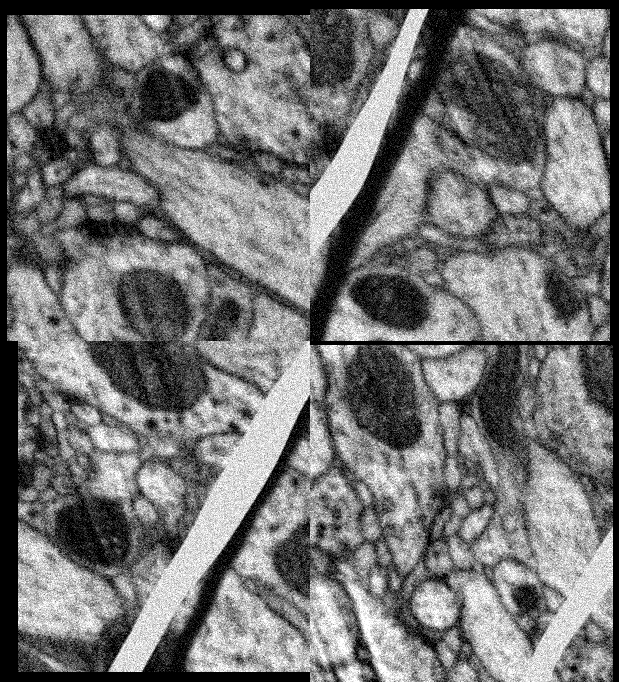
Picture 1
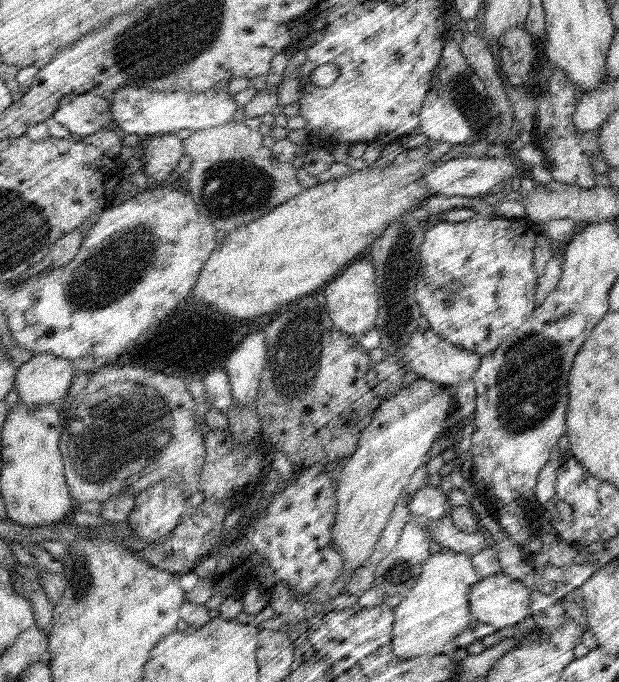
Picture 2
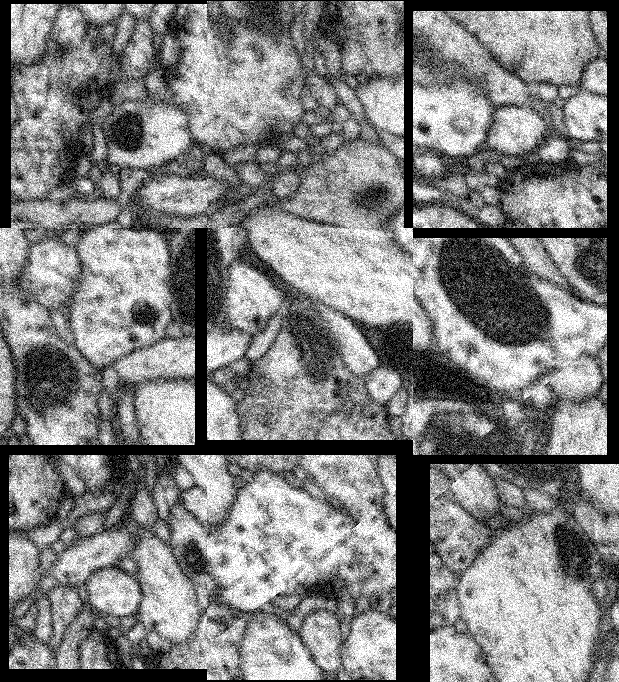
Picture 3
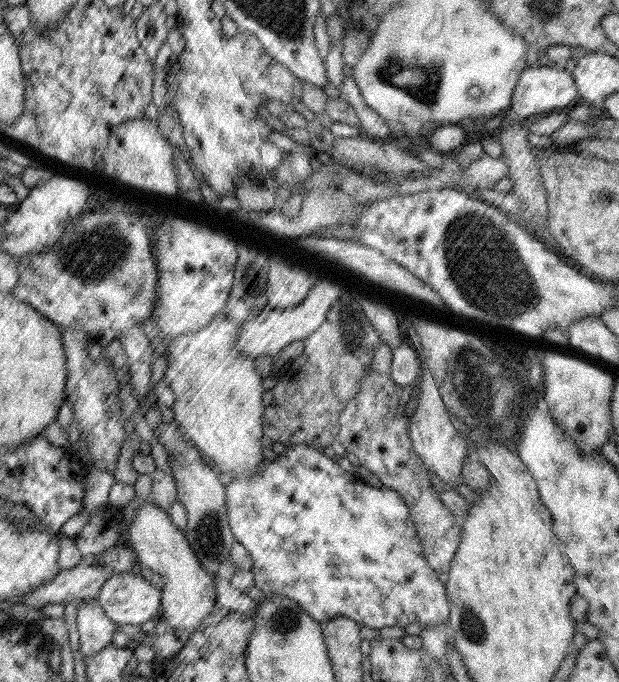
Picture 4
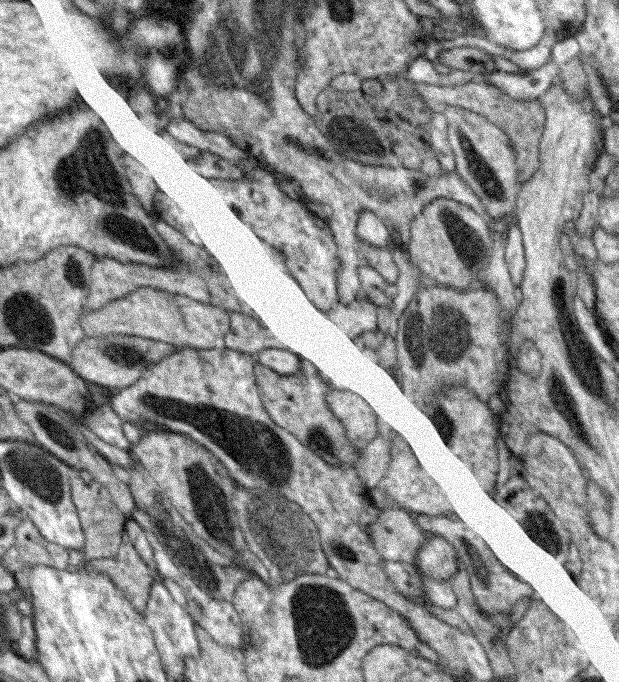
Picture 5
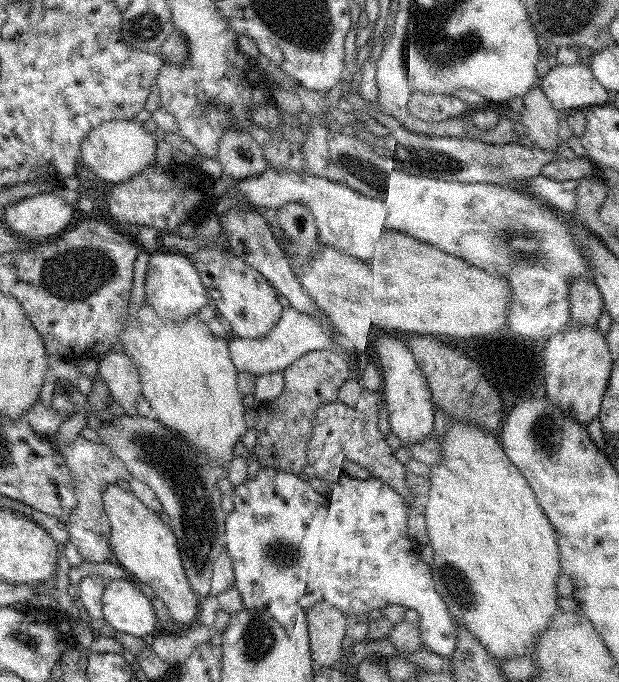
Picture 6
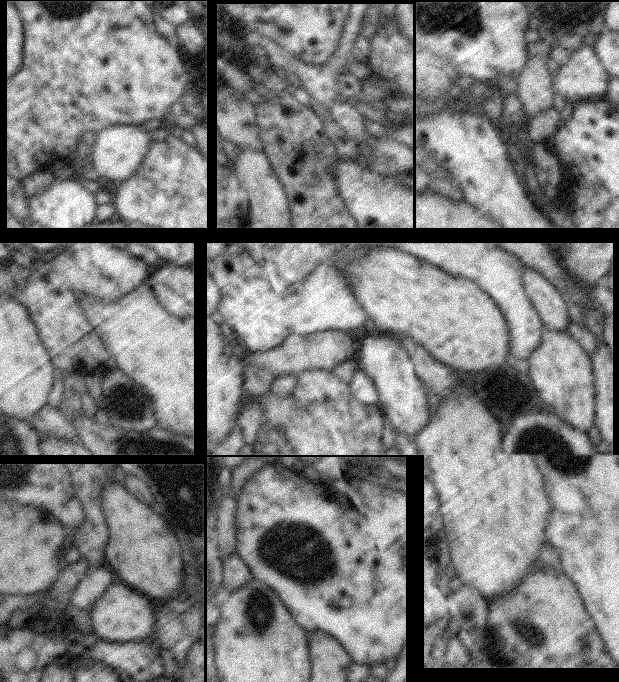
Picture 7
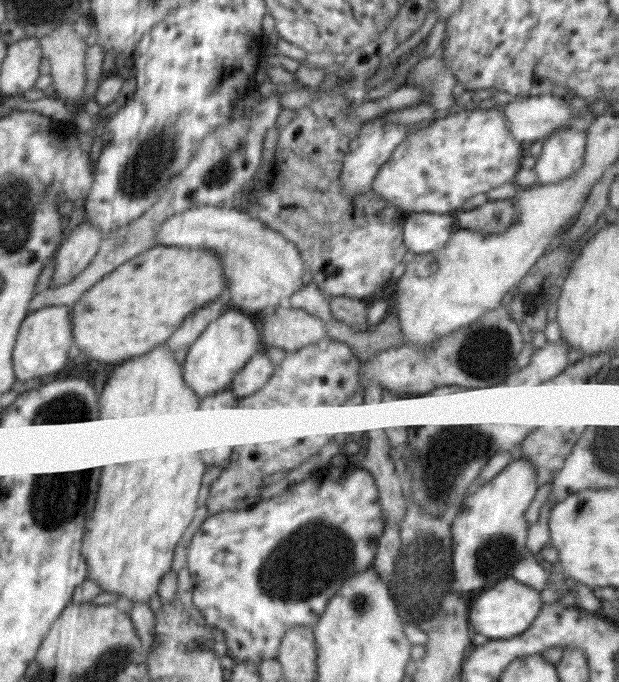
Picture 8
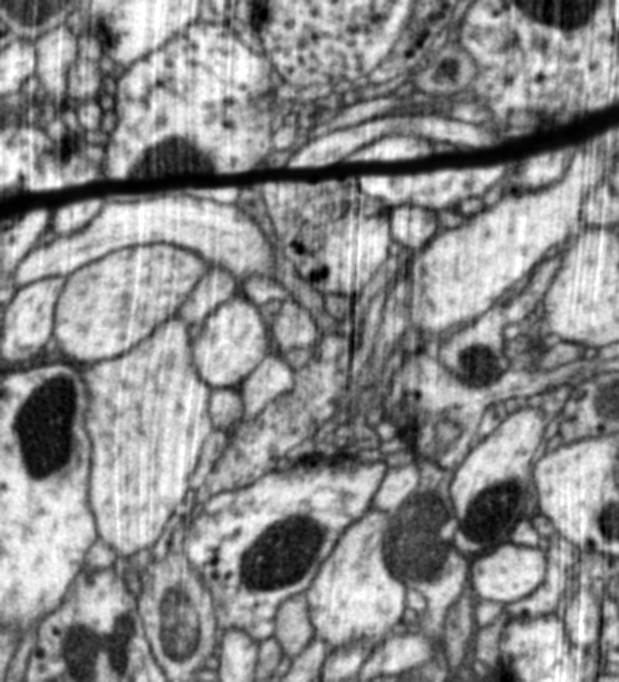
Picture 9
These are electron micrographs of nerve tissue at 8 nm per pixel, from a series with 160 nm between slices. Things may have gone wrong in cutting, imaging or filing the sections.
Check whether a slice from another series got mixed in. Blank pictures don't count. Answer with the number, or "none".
5

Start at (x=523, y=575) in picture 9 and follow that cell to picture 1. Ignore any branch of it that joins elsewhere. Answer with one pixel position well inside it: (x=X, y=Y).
(x=436, y=606)

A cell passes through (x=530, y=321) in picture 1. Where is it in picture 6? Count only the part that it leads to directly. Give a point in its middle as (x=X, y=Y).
(x=493, y=542)

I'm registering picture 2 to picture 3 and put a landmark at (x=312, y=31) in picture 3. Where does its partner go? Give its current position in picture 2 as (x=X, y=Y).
(x=291, y=29)

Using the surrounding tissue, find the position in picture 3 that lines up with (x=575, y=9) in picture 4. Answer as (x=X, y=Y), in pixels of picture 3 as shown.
(x=562, y=45)

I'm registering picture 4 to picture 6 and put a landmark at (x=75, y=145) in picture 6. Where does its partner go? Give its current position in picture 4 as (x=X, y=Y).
(x=91, y=155)

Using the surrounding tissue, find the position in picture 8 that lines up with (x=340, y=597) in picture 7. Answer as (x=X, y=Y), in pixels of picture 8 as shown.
(x=280, y=594)

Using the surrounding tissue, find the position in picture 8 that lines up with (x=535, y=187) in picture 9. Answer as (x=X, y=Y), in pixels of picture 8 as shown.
(x=541, y=174)

